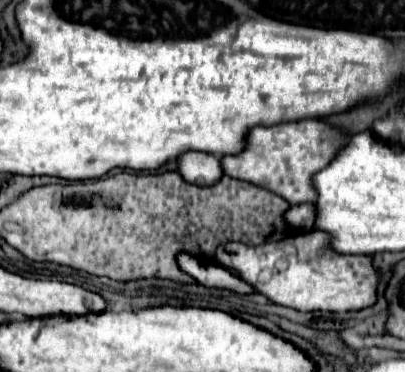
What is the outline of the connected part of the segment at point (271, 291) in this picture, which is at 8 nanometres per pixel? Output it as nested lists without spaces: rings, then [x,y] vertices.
[[[323,231],[299,233],[293,237],[285,237],[281,241],[263,243],[263,245],[245,245],[245,243],[223,243],[215,249],[215,263],[233,269],[239,277],[249,283],[255,293],[265,295],[275,305],[291,307],[297,311],[359,311],[371,307],[377,299],[377,281],[379,275],[371,265],[371,257],[365,255],[339,255],[329,247],[329,235]]]

